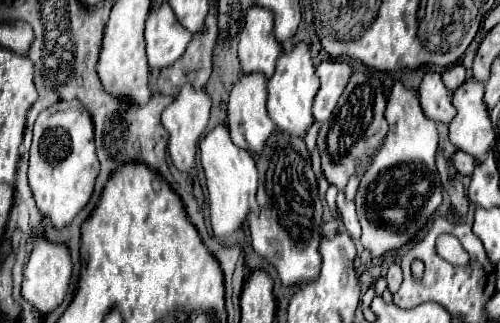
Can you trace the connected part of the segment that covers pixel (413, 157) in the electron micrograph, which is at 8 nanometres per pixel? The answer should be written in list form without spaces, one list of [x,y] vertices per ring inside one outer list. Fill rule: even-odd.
[[[396,83],[386,103],[386,119],[390,123],[388,137],[372,157],[356,193],[356,209],[362,225],[360,241],[372,257],[382,257],[388,251],[408,245],[424,231],[442,203],[442,185],[436,169],[438,131],[436,123],[424,115],[418,95]],[[388,225],[398,231],[388,231]]]

